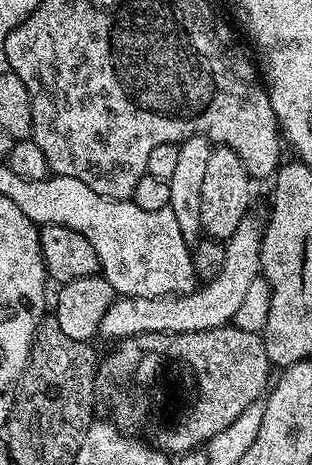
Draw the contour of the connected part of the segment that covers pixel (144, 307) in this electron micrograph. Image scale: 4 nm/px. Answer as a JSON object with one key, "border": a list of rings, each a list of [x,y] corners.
{"border":[[[247,217],[239,221],[239,229],[224,240],[226,256],[223,269],[214,280],[198,286],[189,295],[160,295],[159,297],[117,297],[103,313],[100,338],[120,341],[143,333],[191,333],[232,324],[239,304],[244,301],[249,287],[261,275],[262,220]]]}

